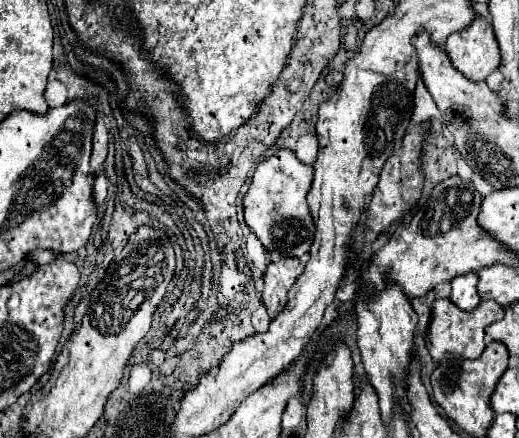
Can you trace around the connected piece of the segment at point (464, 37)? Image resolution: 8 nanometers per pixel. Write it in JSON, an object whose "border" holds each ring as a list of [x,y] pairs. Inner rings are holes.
{"border":[[[475,18],[465,30],[453,32],[447,42],[453,66],[473,82],[485,80],[501,64],[499,44],[487,18]]]}

